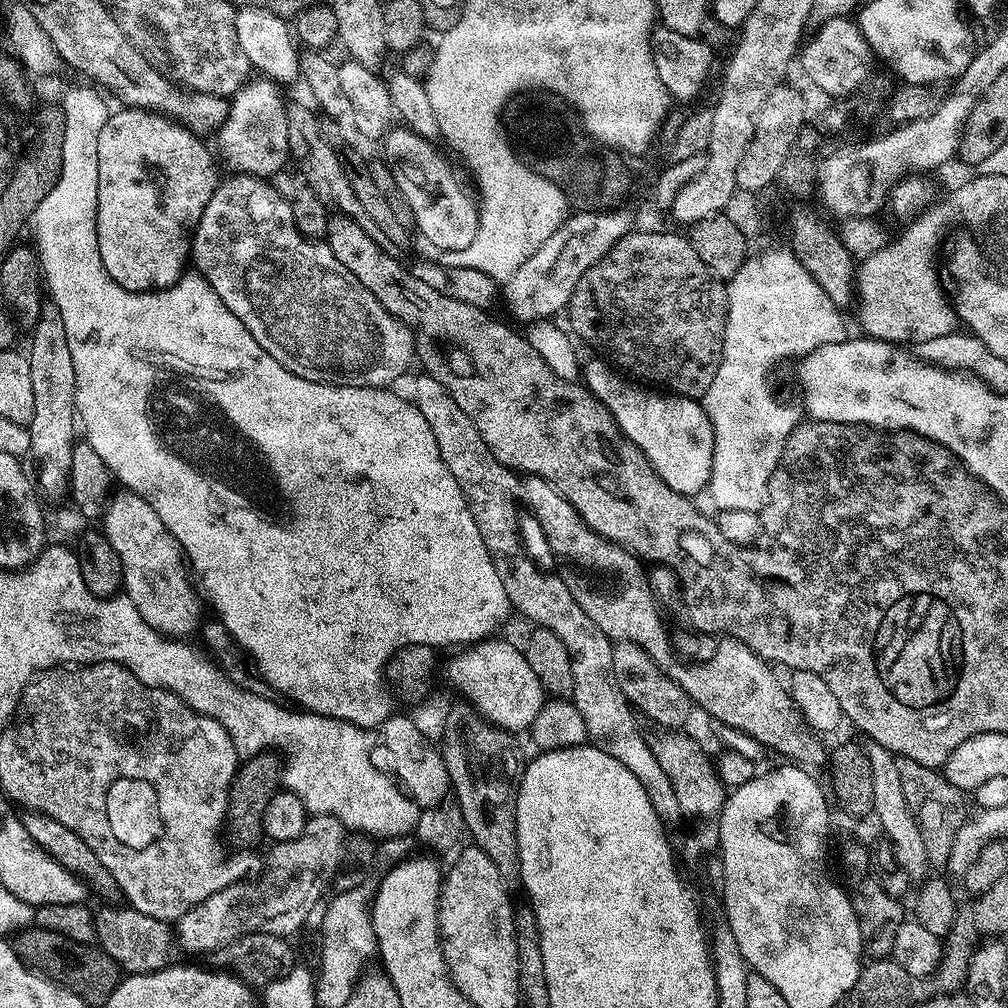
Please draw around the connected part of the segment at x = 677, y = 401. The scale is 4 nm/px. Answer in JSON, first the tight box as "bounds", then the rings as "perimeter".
{"bounds":[582,359,717,498],"perimeter":[[[596,359],[600,360],[583,361],[582,383],[612,415],[612,419],[620,427],[620,433],[630,442],[634,442],[634,446],[638,446],[642,454],[646,454],[650,466],[654,466],[658,478],[662,478],[662,482],[666,482],[670,490],[689,498],[695,497],[695,492],[703,493],[708,488],[711,477],[714,442],[717,440],[714,426],[703,403],[691,396],[661,394],[659,391],[637,386],[614,370],[607,359]]]}

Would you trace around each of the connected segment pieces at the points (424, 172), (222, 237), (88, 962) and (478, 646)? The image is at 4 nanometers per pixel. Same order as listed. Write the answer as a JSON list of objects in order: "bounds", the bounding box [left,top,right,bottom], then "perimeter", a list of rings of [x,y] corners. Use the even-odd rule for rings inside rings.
[{"bounds":[382,126,480,253],"perimeter":[[[407,126],[393,127],[382,140],[383,144],[387,145],[383,159],[392,170],[394,181],[398,184],[398,190],[402,190],[402,194],[406,196],[406,201],[414,212],[418,232],[421,232],[434,247],[440,248],[441,253],[461,252],[466,250],[466,246],[470,246],[470,242],[474,242],[474,234],[478,234],[480,229],[478,204],[475,199],[471,200],[464,193],[464,188],[460,185],[459,178],[452,173],[447,158],[428,140],[431,139],[427,135],[413,132]]]},{"bounds":[191,174,414,388],"perimeter":[[[232,174],[229,180],[228,177],[221,179],[220,185],[214,190],[214,198],[210,198],[210,202],[206,202],[206,210],[202,210],[202,218],[191,235],[191,267],[196,267],[193,269],[201,279],[211,286],[214,294],[218,294],[218,298],[222,298],[224,305],[240,319],[242,326],[246,326],[246,330],[250,330],[250,334],[254,334],[254,342],[258,342],[258,346],[262,346],[262,350],[266,350],[266,354],[270,354],[270,358],[274,358],[274,362],[281,364],[290,374],[294,374],[298,378],[306,378],[310,382],[333,384],[339,388],[342,386],[388,388],[395,385],[392,383],[411,364],[414,364],[414,341],[407,325],[401,323],[400,320],[395,320],[374,298],[374,294],[370,294],[370,290],[366,290],[366,286],[362,286],[362,282],[358,282],[358,278],[354,278],[354,274],[350,274],[340,265],[338,258],[334,258],[334,254],[326,242],[313,242],[300,233],[290,214],[290,204],[286,196],[284,200],[283,194],[268,184],[271,183],[267,179],[247,174]]]},{"bounds":[10,926,122,1006],"perimeter":[[[35,926],[21,928],[11,937],[10,943],[23,964],[27,964],[29,968],[39,972],[46,979],[53,980],[60,987],[78,994],[78,998],[82,998],[82,1002],[86,1002],[90,1006],[103,1006],[106,998],[110,998],[113,990],[120,985],[122,979],[121,968],[95,943],[79,944],[70,938],[62,938],[62,934],[54,934],[50,930],[42,930]]]},{"bounds":[448,638,546,734],"perimeter":[[[489,638],[465,647],[461,656],[452,660],[448,676],[452,684],[461,692],[473,707],[479,709],[492,724],[497,724],[506,732],[520,734],[520,731],[531,729],[534,718],[544,708],[546,693],[542,682],[530,670],[523,651],[515,648],[508,640]]]}]

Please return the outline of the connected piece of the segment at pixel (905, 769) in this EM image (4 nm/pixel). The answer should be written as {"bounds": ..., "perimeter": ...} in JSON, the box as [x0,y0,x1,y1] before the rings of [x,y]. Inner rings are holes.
{"bounds":[895,757,965,865],"perimeter":[[[895,757],[898,768],[898,779],[902,782],[902,794],[906,797],[906,806],[910,806],[910,814],[914,814],[914,822],[918,826],[918,834],[922,836],[922,846],[926,846],[928,864],[947,865],[950,846],[958,830],[963,826],[965,793],[945,778],[943,771],[922,766],[922,762],[914,762],[914,758]]]}

